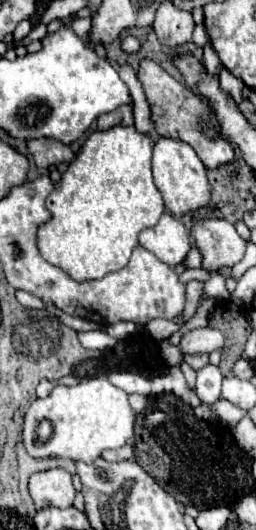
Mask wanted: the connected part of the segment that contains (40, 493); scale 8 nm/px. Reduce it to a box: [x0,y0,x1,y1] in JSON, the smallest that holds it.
[30,467,76,509]

